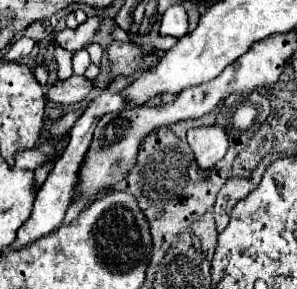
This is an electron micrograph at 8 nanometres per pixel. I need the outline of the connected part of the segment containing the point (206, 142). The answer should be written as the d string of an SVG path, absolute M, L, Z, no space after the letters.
M200 126L188 130L188 144L202 170L212 168L228 150L228 134L222 126Z

